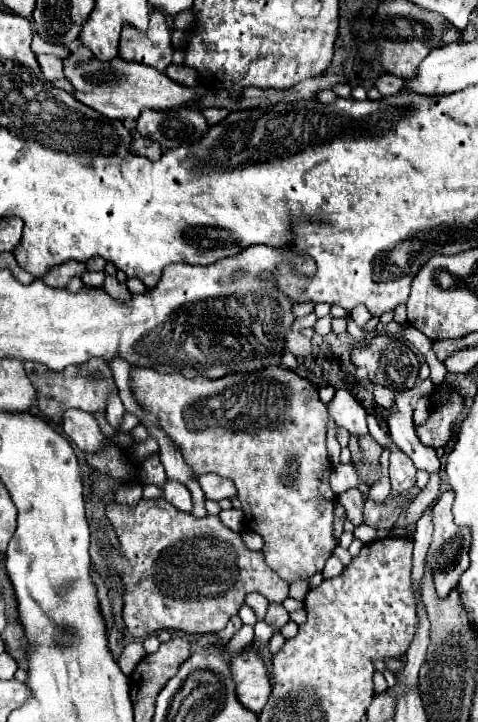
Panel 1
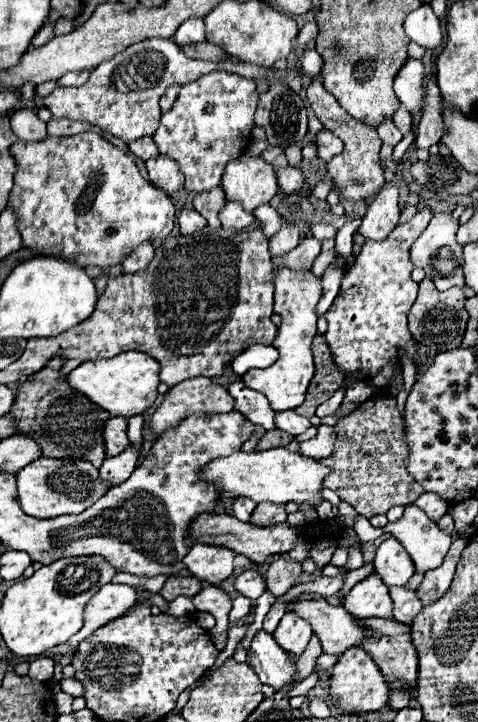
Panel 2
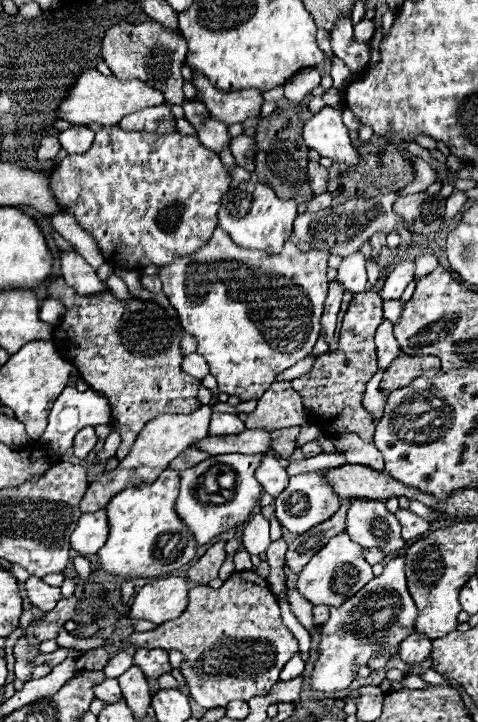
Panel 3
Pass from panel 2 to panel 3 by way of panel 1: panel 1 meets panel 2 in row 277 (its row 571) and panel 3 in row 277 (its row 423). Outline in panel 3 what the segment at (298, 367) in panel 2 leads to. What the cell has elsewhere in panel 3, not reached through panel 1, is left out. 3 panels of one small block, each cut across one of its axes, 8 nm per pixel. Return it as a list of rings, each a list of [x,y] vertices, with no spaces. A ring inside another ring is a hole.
[[[216,228],[206,246],[158,268],[168,302],[178,312],[182,328],[198,340],[196,352],[208,360],[210,374],[216,378],[220,392],[240,396],[242,400],[262,398],[274,376],[310,356],[320,336],[320,316],[328,294],[328,256],[322,250],[300,252],[290,240],[280,254],[242,250]]]

